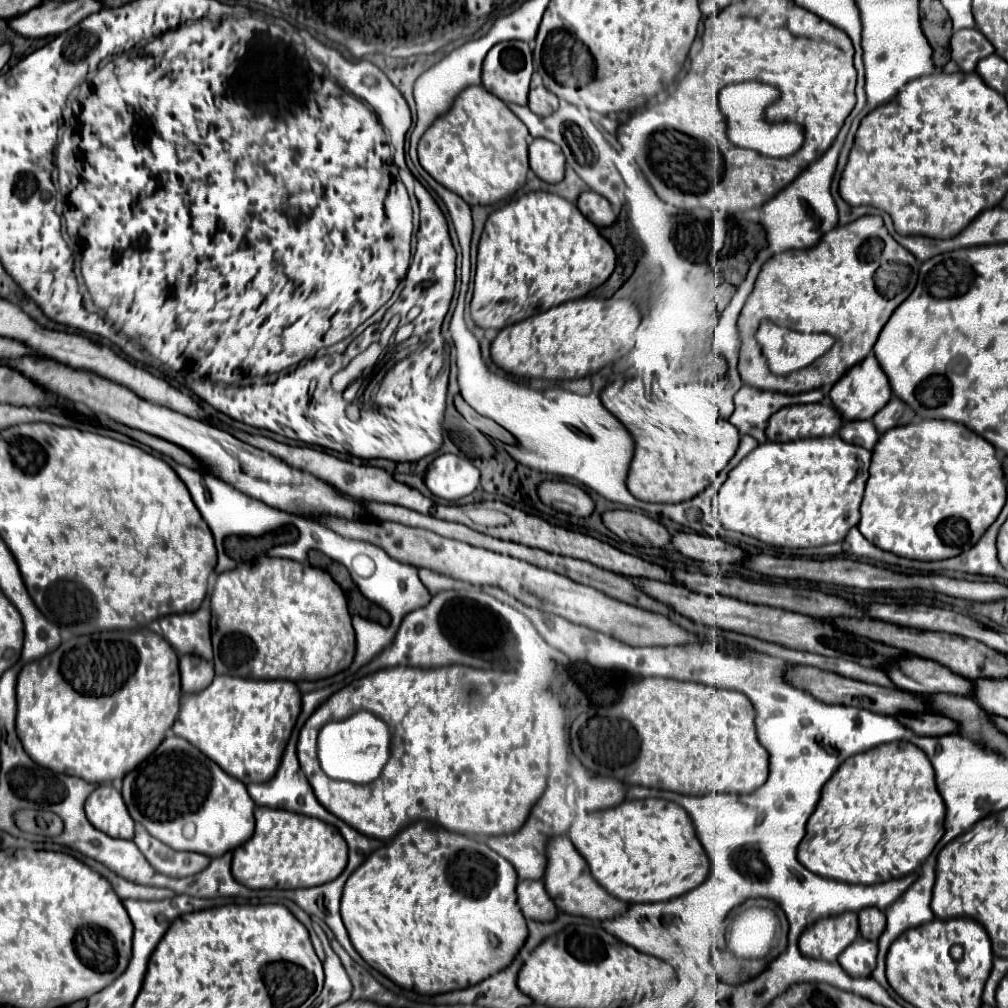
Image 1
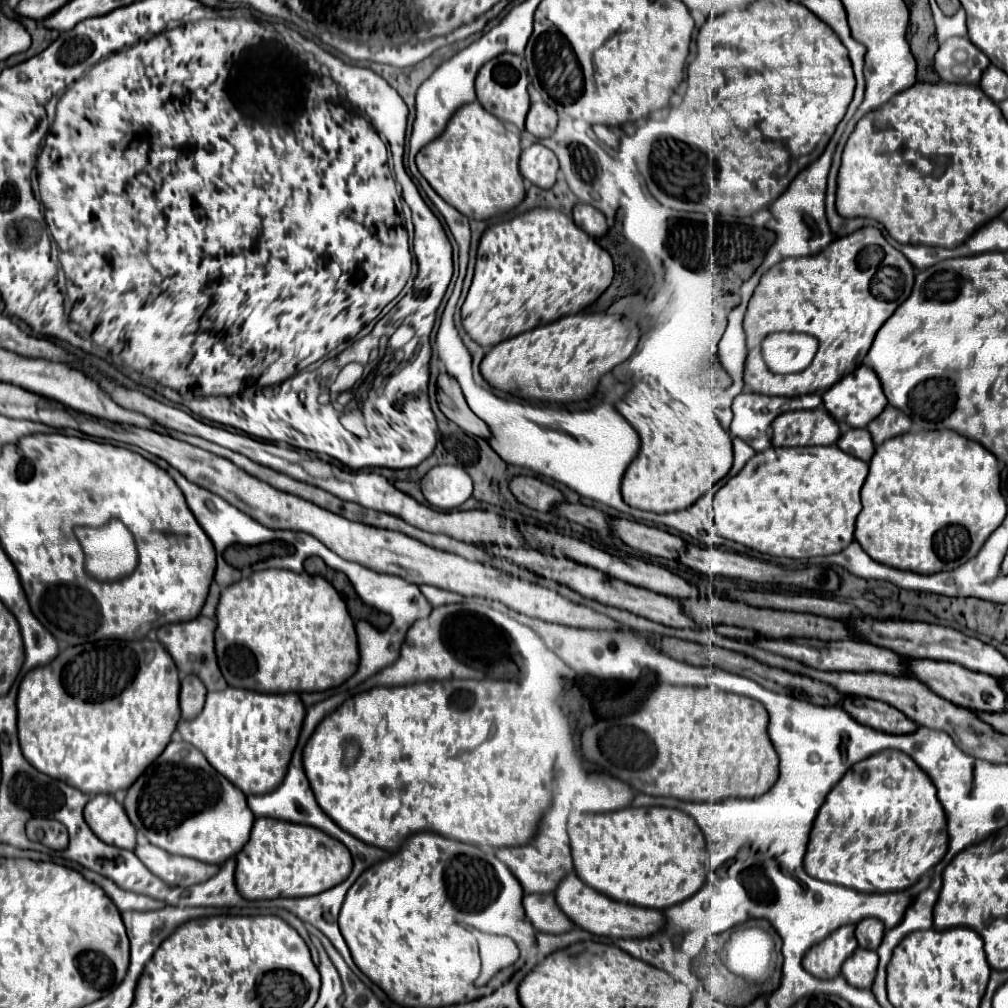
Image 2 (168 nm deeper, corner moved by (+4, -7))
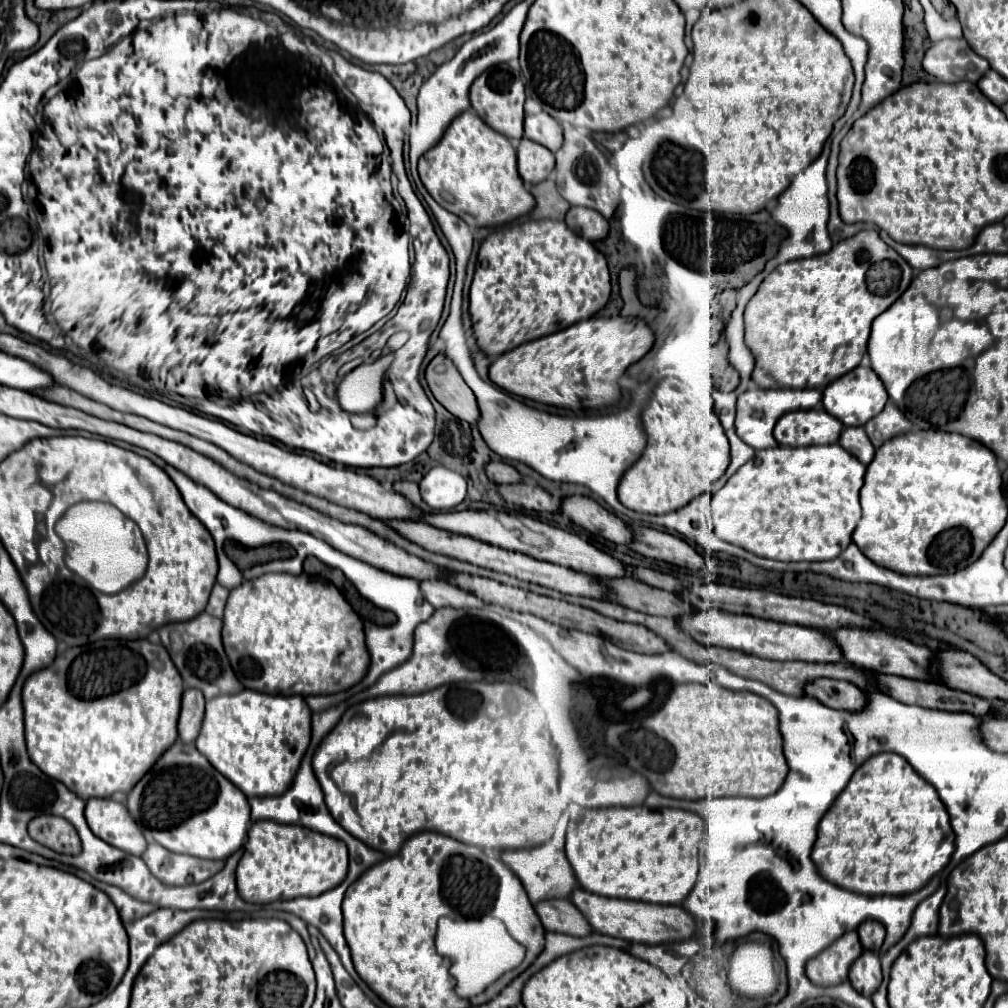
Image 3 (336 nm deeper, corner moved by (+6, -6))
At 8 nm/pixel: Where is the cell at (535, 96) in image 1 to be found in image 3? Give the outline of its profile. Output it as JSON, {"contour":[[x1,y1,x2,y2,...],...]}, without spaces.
{"contour":[[539,112,525,118,525,136,529,140,545,144,551,152,555,152,557,146,561,146,563,130,553,116,549,116,547,112]]}

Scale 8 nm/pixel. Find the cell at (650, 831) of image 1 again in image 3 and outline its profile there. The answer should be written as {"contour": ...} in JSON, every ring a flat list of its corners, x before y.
{"contour":[[647,806,597,808,597,810,575,808,571,812,567,832,569,832,567,834,569,842,565,844,567,860,571,862,579,884,593,894,641,900,651,904,681,904,697,882,699,842,705,836,705,820,699,814,677,808,649,810]]}

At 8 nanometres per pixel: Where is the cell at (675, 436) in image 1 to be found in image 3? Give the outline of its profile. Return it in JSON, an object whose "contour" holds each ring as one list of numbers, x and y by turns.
{"contour":[[663,378,653,388,641,412,647,448,619,482,617,492,623,506,645,514,667,514,705,494,725,474,731,458,729,442,713,410,711,392,711,386,689,388,675,378]]}

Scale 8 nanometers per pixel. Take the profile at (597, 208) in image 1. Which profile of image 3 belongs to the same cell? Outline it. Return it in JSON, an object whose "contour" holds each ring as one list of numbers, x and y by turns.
{"contour":[[571,208,567,212,565,222,575,234,581,234,591,242,603,240,609,232,607,220,597,210,591,210,591,208]]}

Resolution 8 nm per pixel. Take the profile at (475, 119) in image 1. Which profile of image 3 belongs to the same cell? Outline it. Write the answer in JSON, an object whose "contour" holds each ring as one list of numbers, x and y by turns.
{"contour":[[473,110,459,114,445,130,439,144,419,158,419,176,429,194,465,218,471,228,499,226,527,214,535,200,525,190,515,164,515,148,509,138,489,128]]}

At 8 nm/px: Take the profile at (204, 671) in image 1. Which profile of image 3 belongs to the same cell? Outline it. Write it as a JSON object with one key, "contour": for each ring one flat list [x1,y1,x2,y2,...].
{"contour":[[187,688,183,692,181,716,179,716,179,738,183,742,195,742,199,728,201,728,203,710,205,710,205,698,201,690]]}

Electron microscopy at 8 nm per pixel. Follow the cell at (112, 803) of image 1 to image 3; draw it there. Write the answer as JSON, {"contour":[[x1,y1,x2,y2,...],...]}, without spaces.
{"contour":[[91,798,85,806,85,818,93,834,97,834,101,840,129,854,143,854,147,846,145,838,133,818,129,818,129,812,123,804,111,798]]}

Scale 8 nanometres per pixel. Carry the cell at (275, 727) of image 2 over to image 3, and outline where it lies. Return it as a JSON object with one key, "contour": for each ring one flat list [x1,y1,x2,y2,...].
{"contour":[[255,690,223,694,205,706,197,750,245,796,277,796,289,788,309,746,311,710,301,696,271,696]]}

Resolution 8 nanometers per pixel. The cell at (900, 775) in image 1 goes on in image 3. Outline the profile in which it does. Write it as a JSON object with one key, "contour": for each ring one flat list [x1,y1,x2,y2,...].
{"contour":[[887,752,871,756,853,772,845,790,835,798,835,802,819,822,811,860,825,880,841,888,867,896,897,896,909,894,925,886,929,878,949,862,951,854,953,832,949,824,949,814,939,800,935,788,927,780,923,780,905,758]]}

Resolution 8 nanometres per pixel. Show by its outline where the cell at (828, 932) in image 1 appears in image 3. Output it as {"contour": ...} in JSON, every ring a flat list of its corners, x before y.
{"contour":[[845,932,837,938,831,946,827,946,821,954,811,958,805,966,809,980,817,986,833,986,847,980,849,966,859,958,863,952,857,932]]}

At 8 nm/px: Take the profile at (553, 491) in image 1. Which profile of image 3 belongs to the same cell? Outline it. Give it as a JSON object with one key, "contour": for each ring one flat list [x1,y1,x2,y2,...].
{"contour":[[491,462,487,466,487,476,495,484,517,484,517,482,523,482,523,476,513,466,509,466,505,462]]}

